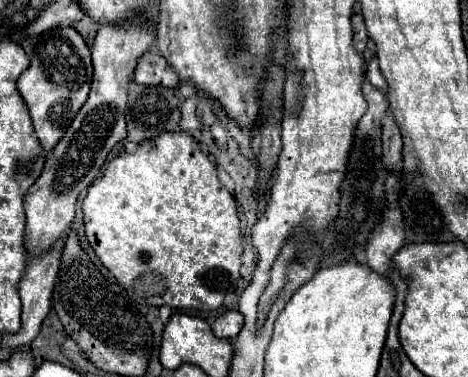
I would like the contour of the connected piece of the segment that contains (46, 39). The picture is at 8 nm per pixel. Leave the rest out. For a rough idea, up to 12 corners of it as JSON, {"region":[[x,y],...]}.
{"region":[[80,34],[40,36],[18,78],[48,154],[86,102],[90,50]]}

